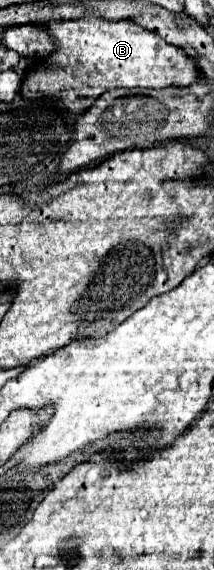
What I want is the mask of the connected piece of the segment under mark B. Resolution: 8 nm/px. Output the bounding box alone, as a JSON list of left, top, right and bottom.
[20,16,198,114]

